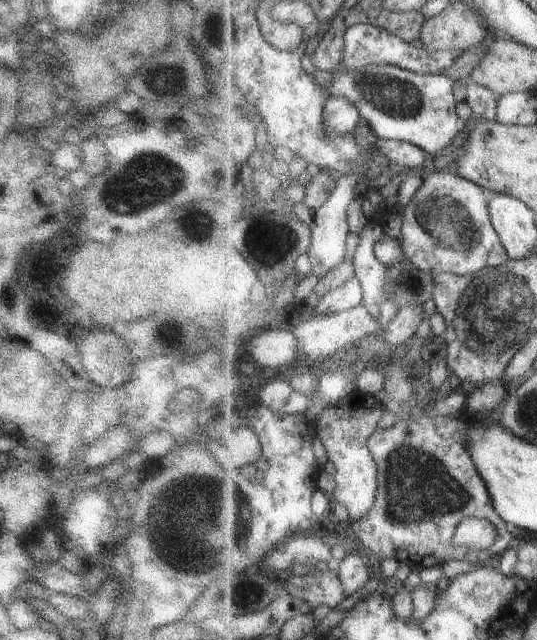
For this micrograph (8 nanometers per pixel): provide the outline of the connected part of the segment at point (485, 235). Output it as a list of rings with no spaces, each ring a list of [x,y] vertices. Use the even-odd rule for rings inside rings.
[[[454,166],[432,171],[424,187],[403,213],[402,240],[408,257],[428,273],[473,274],[510,261],[510,254],[493,223],[490,203],[495,193],[459,174]]]

